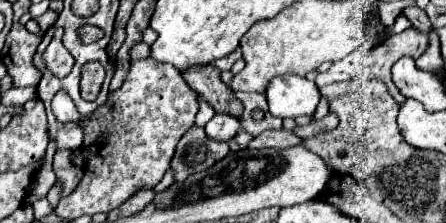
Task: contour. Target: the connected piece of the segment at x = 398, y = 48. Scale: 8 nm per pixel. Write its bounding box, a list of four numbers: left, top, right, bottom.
[370,27,428,103]

